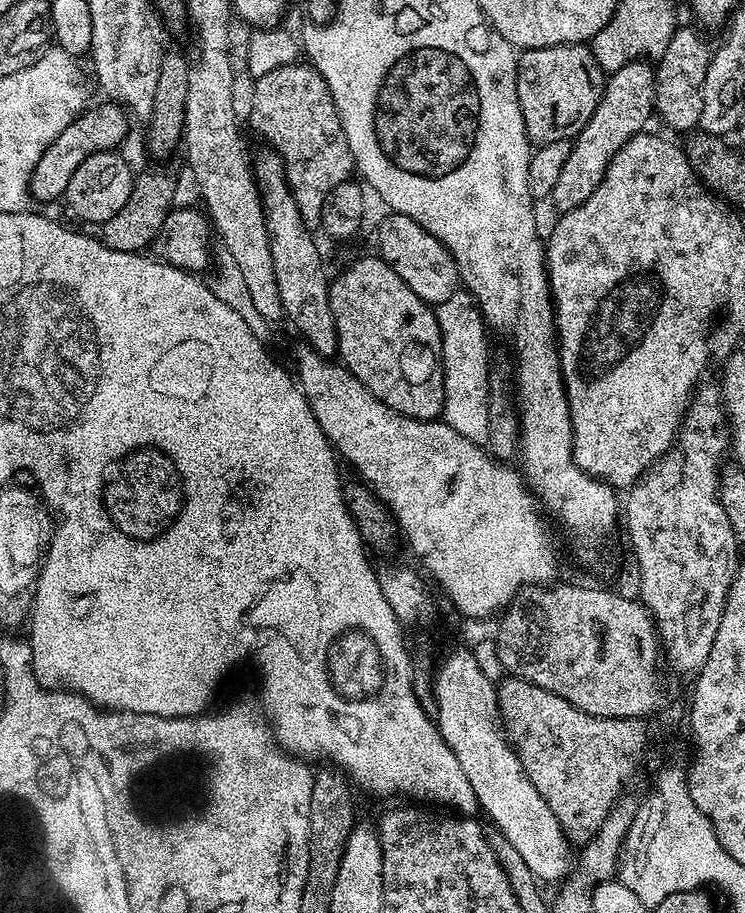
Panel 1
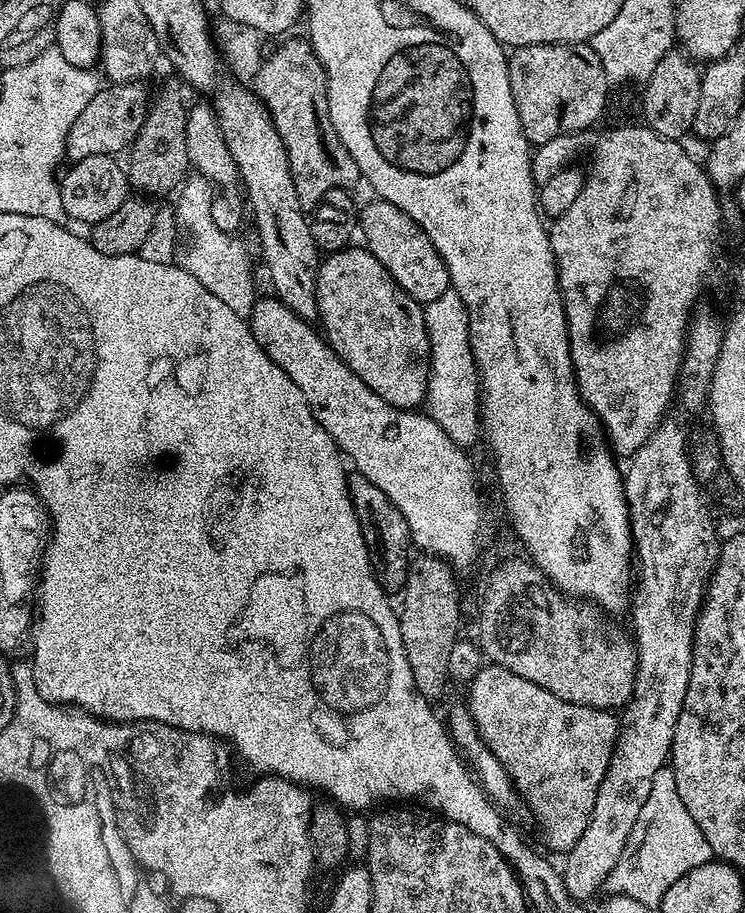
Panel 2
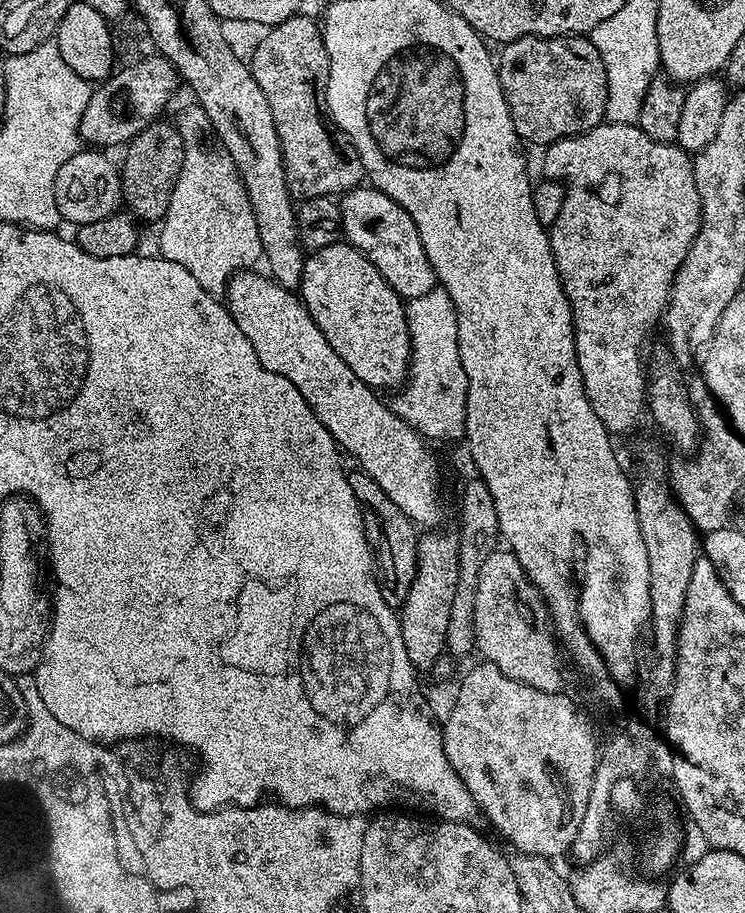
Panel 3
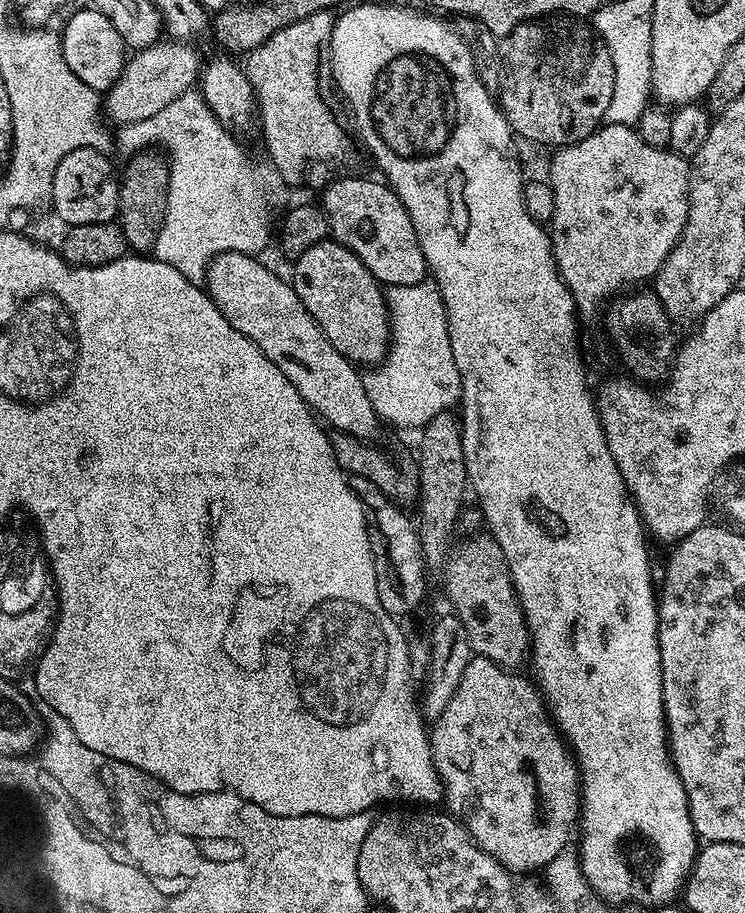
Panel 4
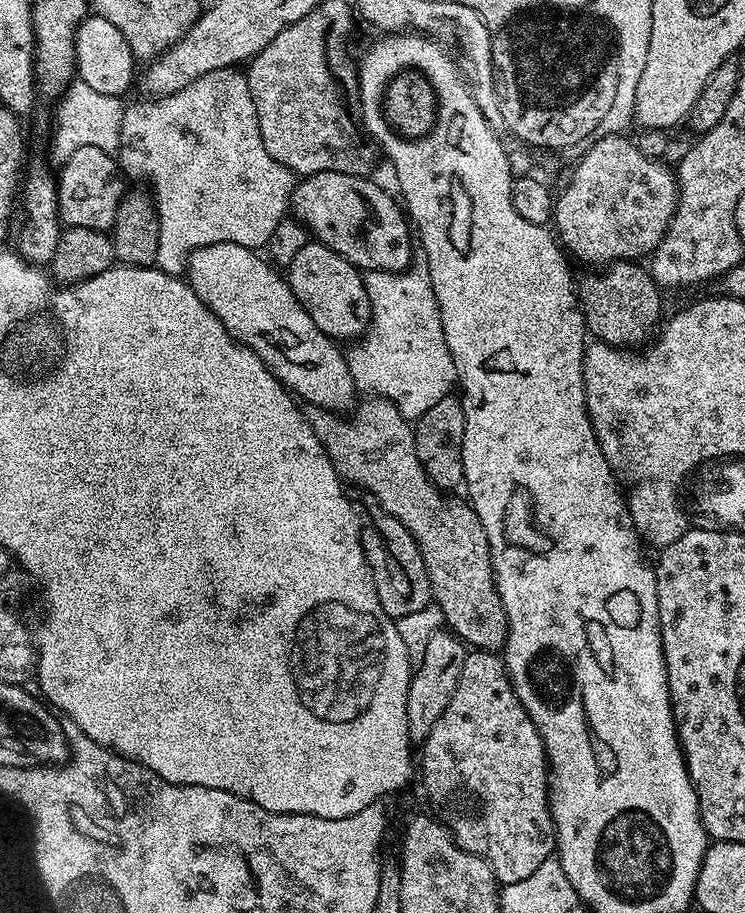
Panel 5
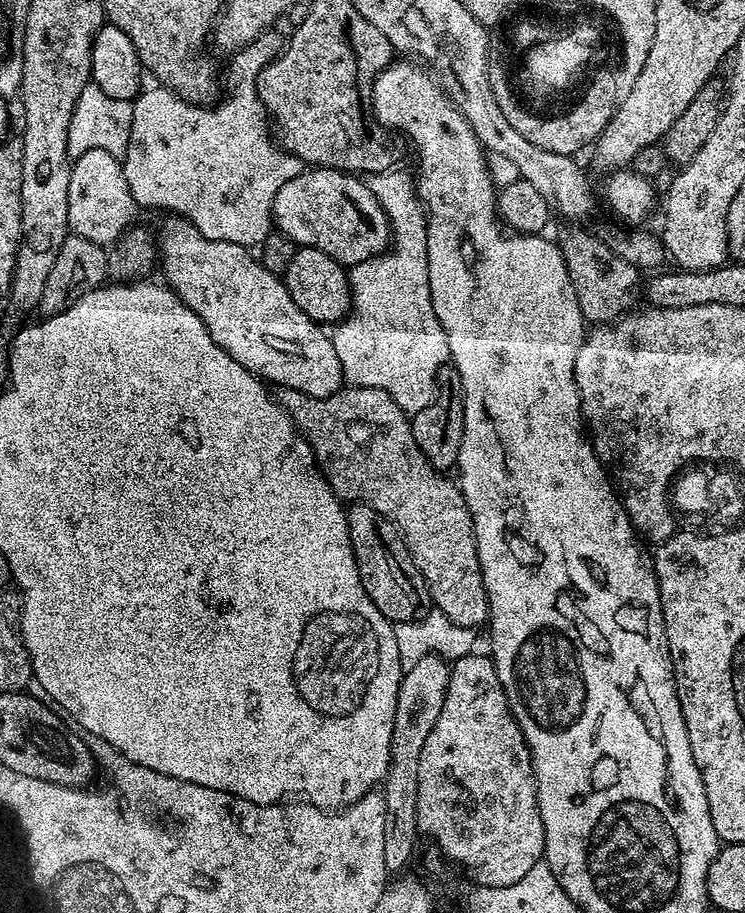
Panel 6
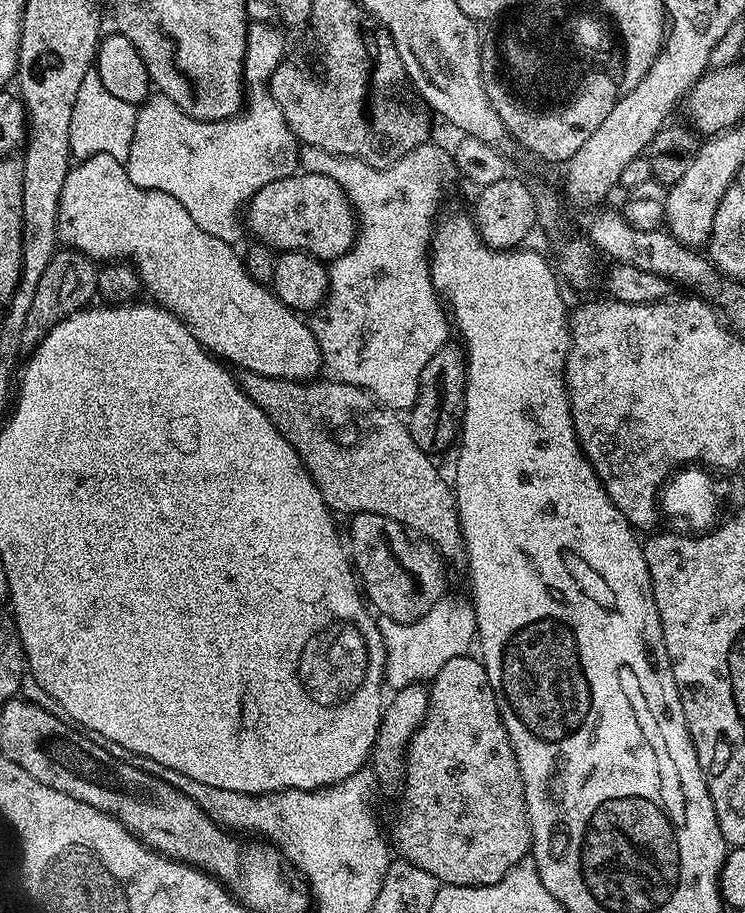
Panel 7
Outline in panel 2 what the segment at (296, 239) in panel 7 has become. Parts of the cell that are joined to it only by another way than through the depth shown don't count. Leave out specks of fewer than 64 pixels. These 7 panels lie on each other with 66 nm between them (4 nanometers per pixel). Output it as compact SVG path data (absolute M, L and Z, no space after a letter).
M379 198L373 201L365 208L363 205L358 216L358 228L362 236L364 232L363 243L367 251L372 252L382 266L386 266L394 282L398 282L398 286L402 286L402 290L406 290L406 294L410 294L410 298L414 298L421 306L434 302L434 298L442 298L442 294L450 291L450 274L438 250L434 250L434 242L430 242L418 222L398 210L398 206Z

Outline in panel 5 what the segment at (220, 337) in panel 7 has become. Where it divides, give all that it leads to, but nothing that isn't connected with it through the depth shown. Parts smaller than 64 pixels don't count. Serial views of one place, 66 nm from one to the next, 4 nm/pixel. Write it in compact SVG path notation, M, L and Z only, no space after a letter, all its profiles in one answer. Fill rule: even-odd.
M81 146L63 161L62 168L58 172L61 221L73 228L111 229L116 221L116 206L122 195L122 173L117 157L95 146ZM218 242L210 246L191 249L186 256L186 279L194 290L194 294L198 294L198 298L202 298L202 302L208 306L208 309L211 310L218 319L220 319L222 326L232 335L232 339L244 344L247 348L252 350L254 354L262 360L265 366L278 377L281 384L283 384L289 392L299 397L305 405L314 408L326 408L331 412L339 413L343 413L345 410L353 407L354 399L352 400L352 396L355 397L357 395L357 390L356 383L352 380L352 375L350 374L347 355L345 355L343 351L339 352L339 350L336 349L339 347L334 343L331 336L322 334L322 330L318 330L318 326L314 326L314 318L310 318L310 314L306 314L306 310L298 302L298 298L294 298L294 294L290 290L287 279L285 279L285 277L281 275L259 251L247 248L246 246L238 246L234 242Z

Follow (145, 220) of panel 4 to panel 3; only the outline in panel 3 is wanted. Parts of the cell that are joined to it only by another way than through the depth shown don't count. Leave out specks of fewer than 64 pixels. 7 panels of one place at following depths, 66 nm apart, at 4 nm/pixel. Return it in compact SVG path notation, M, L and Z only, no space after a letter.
M167 119L154 121L146 130L142 130L127 145L130 155L124 160L124 168L119 169L122 204L137 221L163 221L170 206L170 194L178 186L178 174L182 174L184 161L184 139L175 123L167 124Z

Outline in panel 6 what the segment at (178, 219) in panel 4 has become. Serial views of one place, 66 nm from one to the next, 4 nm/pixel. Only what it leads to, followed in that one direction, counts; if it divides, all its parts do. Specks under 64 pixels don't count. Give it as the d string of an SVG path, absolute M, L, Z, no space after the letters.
M269 30L258 34L258 38L254 38L254 42L250 42L245 48L240 48L227 57L228 69L222 72L222 99L213 103L211 106L202 104L191 104L186 102L170 88L163 86L155 86L156 88L145 87L135 100L131 101L133 108L133 122L130 125L129 145L122 159L122 167L124 177L128 183L128 189L137 205L141 209L165 208L168 214L175 214L177 217L189 220L189 222L200 231L206 238L211 240L221 240L222 242L234 242L238 246L249 250L255 249L264 243L264 239L273 231L272 222L272 203L278 194L278 190L282 190L282 186L286 186L286 182L290 182L290 178L298 178L298 174L305 171L306 165L294 154L290 154L285 148L280 147L279 143L274 139L273 133L270 131L270 121L268 111L262 106L262 98L258 98L258 74L262 74L262 70L272 59L284 51L286 40L282 35L279 36L276 30Z

